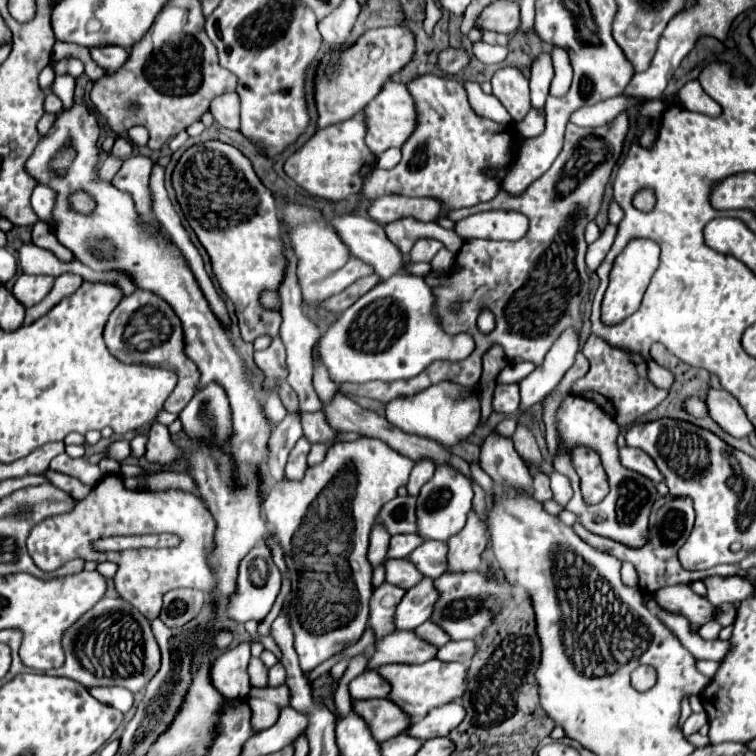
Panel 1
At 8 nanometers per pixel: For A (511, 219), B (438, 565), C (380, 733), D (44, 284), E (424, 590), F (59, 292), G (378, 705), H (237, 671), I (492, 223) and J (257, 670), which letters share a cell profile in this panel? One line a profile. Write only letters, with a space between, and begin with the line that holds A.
A I
B
C G
D
E
F
H
J

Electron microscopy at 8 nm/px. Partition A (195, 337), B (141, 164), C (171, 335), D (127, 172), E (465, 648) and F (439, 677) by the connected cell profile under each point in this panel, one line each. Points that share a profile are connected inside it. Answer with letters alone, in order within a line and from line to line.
A
B D
C
E
F

